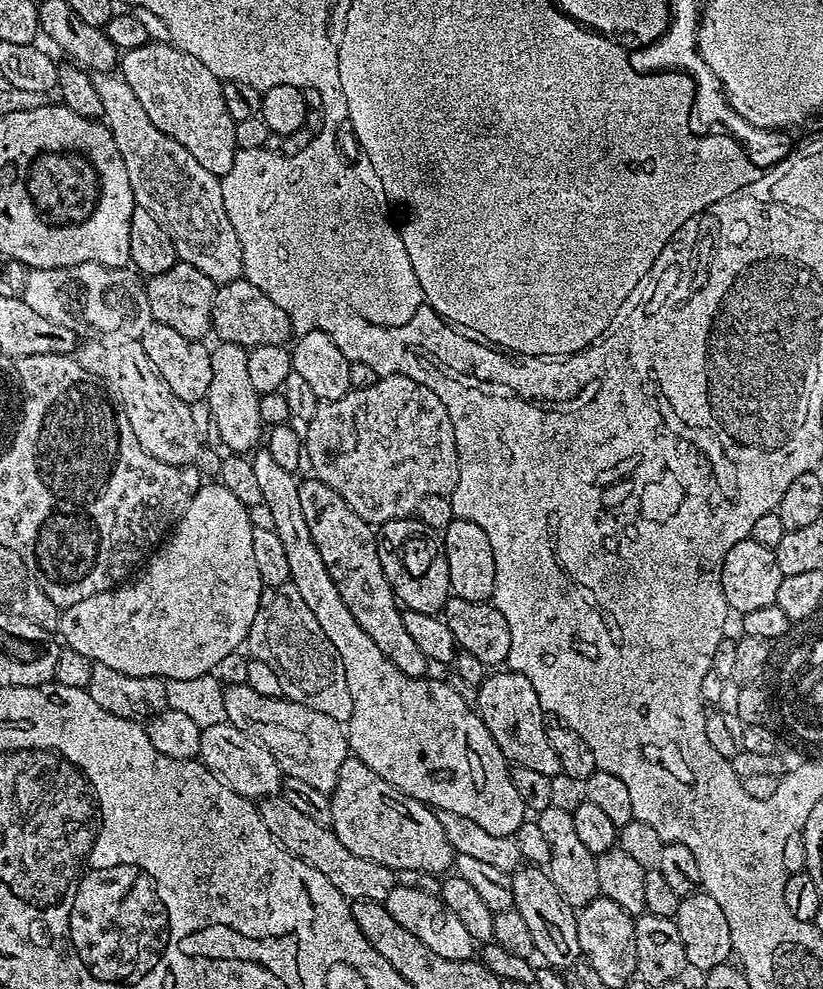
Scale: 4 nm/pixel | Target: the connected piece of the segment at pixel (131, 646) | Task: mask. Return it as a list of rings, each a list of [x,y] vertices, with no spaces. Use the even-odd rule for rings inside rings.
[[[201,483],[170,535],[131,579],[61,611],[59,639],[78,650],[78,654],[86,654],[93,664],[122,670],[122,674],[158,676],[164,680],[209,675],[219,660],[247,641],[254,614],[258,614],[262,585],[254,563],[254,521],[248,516],[249,509],[224,484]]]

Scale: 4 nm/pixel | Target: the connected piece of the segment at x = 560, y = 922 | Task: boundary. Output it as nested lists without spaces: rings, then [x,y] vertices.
[[[521,866],[511,873],[514,890],[514,907],[530,930],[536,947],[535,955],[541,956],[547,967],[557,970],[572,970],[581,959],[578,946],[578,926],[576,912],[558,894],[558,886],[548,877],[547,871],[540,866]]]

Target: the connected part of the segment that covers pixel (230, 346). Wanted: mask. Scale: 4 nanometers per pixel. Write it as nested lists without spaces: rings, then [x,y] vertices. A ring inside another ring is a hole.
[[[219,341],[211,349],[211,382],[206,402],[209,403],[216,420],[216,430],[221,440],[229,447],[228,450],[236,454],[247,453],[250,448],[255,449],[257,442],[264,434],[261,422],[260,395],[251,385],[247,376],[247,349],[234,343]]]

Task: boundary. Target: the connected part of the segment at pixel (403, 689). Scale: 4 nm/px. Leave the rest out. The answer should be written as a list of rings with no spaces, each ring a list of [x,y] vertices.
[[[267,450],[257,451],[255,455],[251,457],[254,475],[262,489],[263,507],[272,511],[270,527],[278,534],[278,538],[282,538],[282,547],[286,549],[286,563],[292,575],[290,583],[298,590],[298,594],[302,594],[302,602],[306,602],[314,618],[318,618],[322,634],[330,638],[334,650],[338,650],[338,658],[342,658],[342,670],[346,670],[346,686],[350,686],[350,698],[354,698],[354,710],[346,725],[351,755],[370,766],[378,778],[386,778],[390,786],[405,792],[410,798],[421,800],[423,804],[440,812],[462,814],[462,818],[478,822],[478,826],[482,826],[489,834],[513,836],[526,819],[526,809],[522,798],[518,798],[518,790],[514,790],[509,761],[505,760],[494,738],[490,738],[490,730],[486,730],[475,707],[469,701],[468,704],[464,701],[462,693],[455,692],[450,685],[440,680],[402,674],[402,670],[398,670],[398,666],[394,666],[394,662],[390,662],[390,658],[386,658],[386,654],[374,646],[370,634],[366,634],[366,630],[354,622],[354,614],[346,610],[346,602],[342,602],[338,586],[334,586],[334,578],[330,578],[330,570],[326,570],[326,562],[322,562],[322,554],[318,554],[306,514],[302,514],[301,481],[293,473],[282,470],[282,466],[270,458]]]

